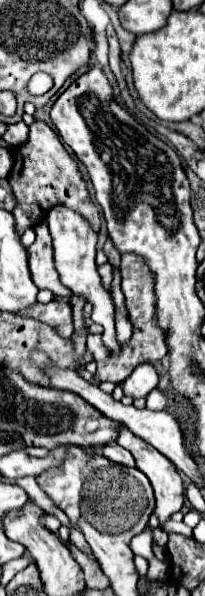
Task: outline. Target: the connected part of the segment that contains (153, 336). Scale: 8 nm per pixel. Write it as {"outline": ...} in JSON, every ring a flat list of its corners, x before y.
{"outline":[[121,256,121,274,123,274,123,294,127,300,127,308,129,308,129,320,133,324,133,336,129,340,129,344,123,346,123,350,119,352,119,358,107,358,107,350,103,350,103,342,97,334,87,336,87,348,91,350,95,362,97,362,97,372,95,378,99,382,123,382,137,364,141,362,155,362,161,360,167,354,167,344,165,344,165,334,163,330,157,326,155,322,155,292,153,292,153,278,151,272,147,270,147,266,143,266,143,262,139,262,139,258,135,256]]}

